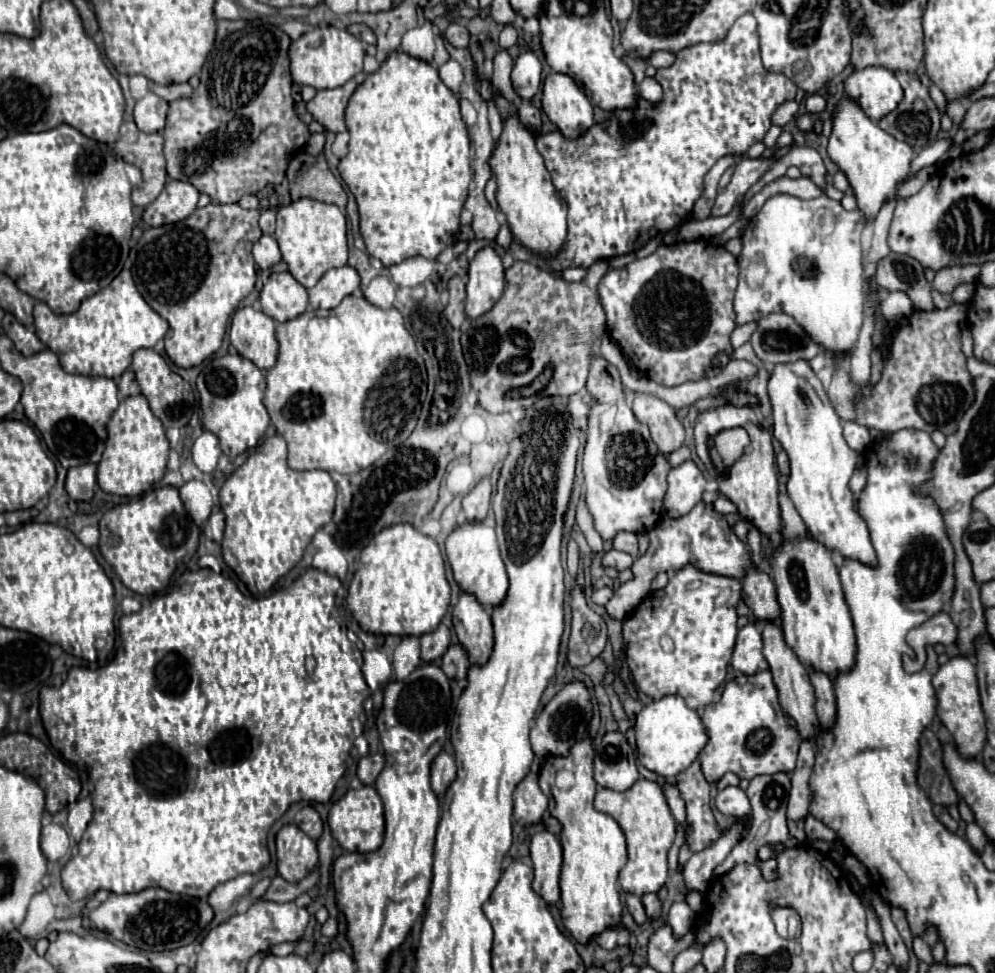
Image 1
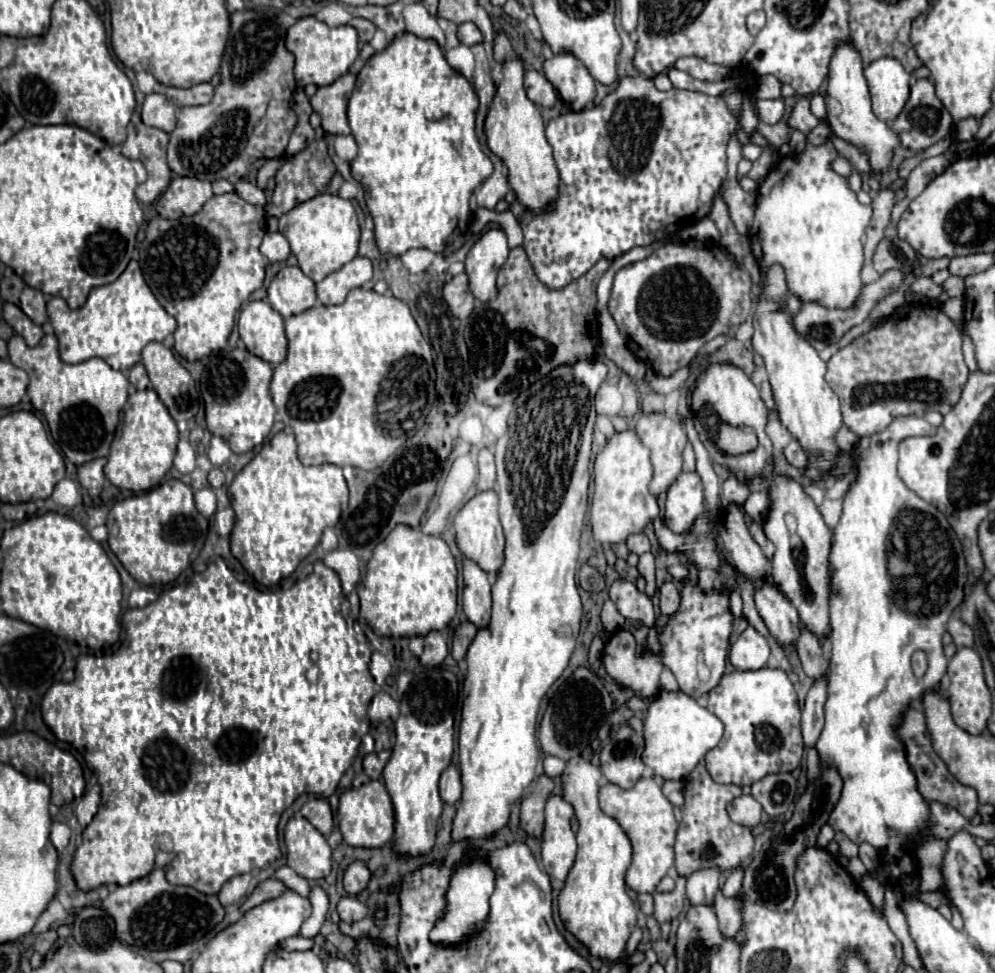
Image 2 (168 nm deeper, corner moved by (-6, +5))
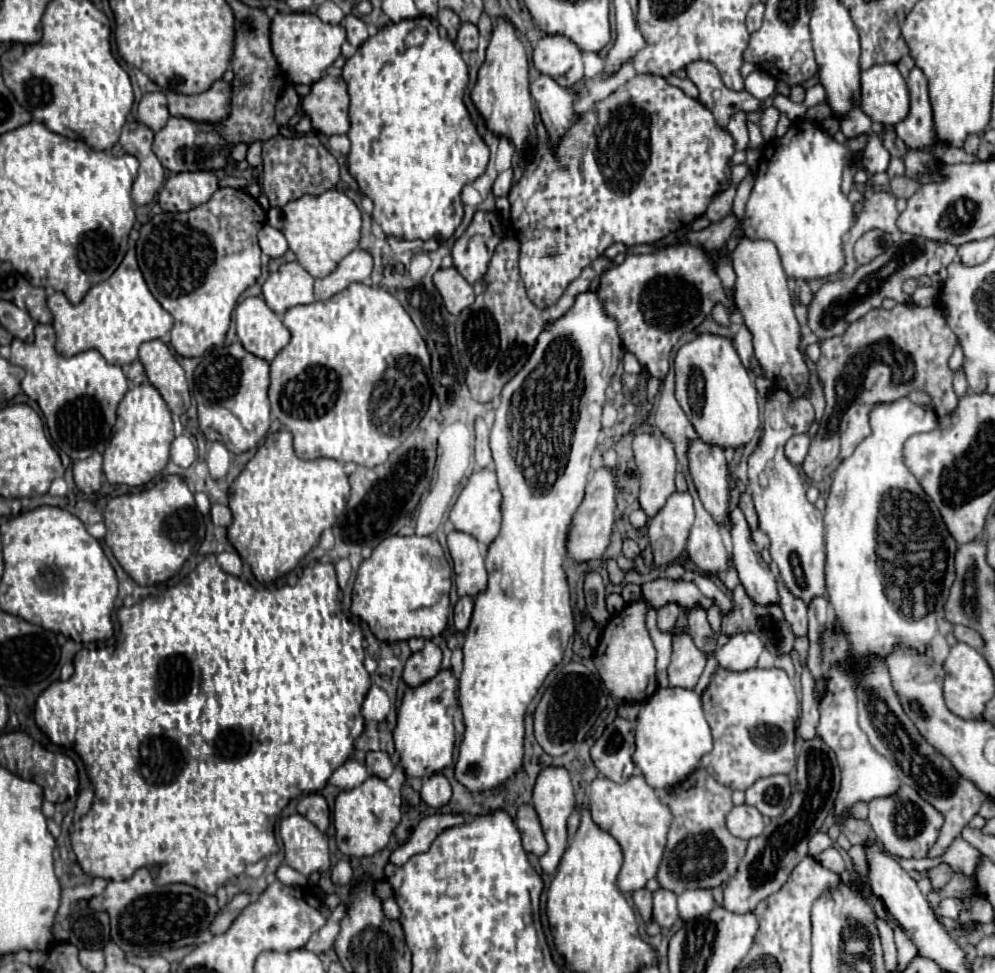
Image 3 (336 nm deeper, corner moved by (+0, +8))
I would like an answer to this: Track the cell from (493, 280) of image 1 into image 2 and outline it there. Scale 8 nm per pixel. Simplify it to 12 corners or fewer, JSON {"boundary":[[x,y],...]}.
{"boundary":[[488,229],[464,265],[478,301],[496,297],[496,273],[510,249],[502,229]]}

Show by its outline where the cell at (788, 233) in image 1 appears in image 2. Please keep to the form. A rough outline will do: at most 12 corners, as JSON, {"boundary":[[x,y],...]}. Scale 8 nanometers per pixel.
{"boundary":[[830,141],[758,185],[762,269],[828,309],[856,303],[872,207]]}

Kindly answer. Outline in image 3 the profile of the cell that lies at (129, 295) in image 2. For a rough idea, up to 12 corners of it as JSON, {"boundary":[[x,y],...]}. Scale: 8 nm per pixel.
{"boundary":[[130,250],[80,304],[48,296],[56,350],[126,366],[174,318]]}

